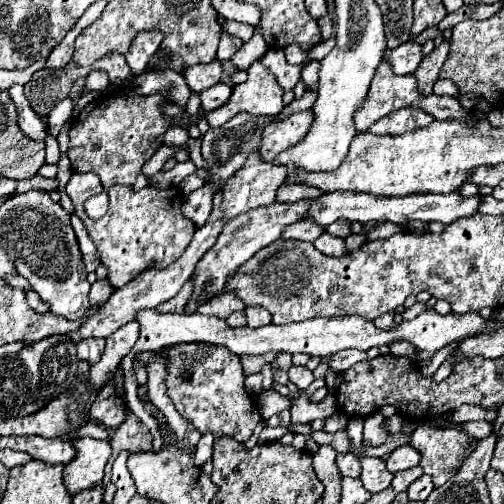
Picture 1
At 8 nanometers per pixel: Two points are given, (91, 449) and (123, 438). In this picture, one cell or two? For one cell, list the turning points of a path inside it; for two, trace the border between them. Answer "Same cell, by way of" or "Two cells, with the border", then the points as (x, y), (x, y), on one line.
Two cells, with the border (102, 485), (105, 467), (108, 463), (110, 456), (112, 455), (112, 447), (110, 446), (109, 439)

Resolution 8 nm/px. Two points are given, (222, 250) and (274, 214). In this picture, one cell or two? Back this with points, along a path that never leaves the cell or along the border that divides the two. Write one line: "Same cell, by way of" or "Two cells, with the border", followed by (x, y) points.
Same cell, by way of (247, 232)

